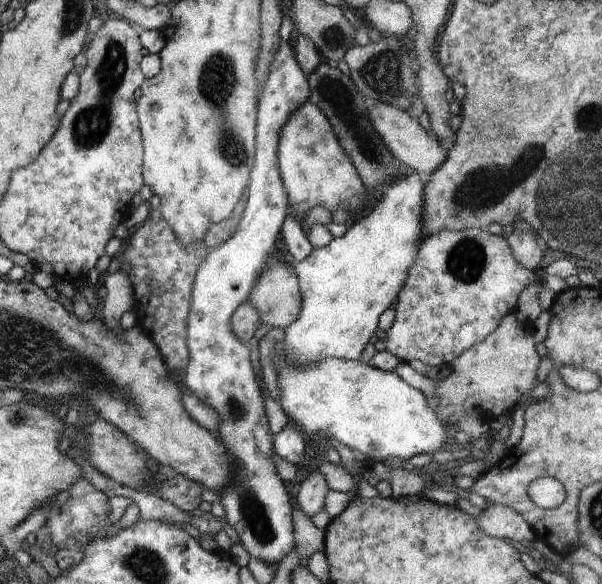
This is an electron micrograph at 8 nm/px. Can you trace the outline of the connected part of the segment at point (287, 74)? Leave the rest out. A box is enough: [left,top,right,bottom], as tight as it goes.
[185,39,310,565]

